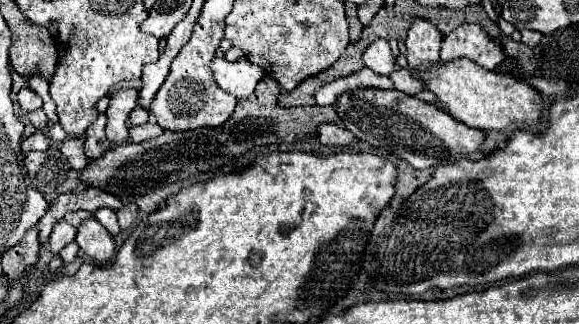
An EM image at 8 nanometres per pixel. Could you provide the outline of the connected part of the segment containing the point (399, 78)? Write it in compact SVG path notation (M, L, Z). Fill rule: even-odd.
M397 69L397 71L393 71L393 73L389 75L389 79L393 81L393 85L395 85L397 91L403 91L403 93L407 93L407 95L417 95L419 91L427 89L425 81L413 77L407 69Z

